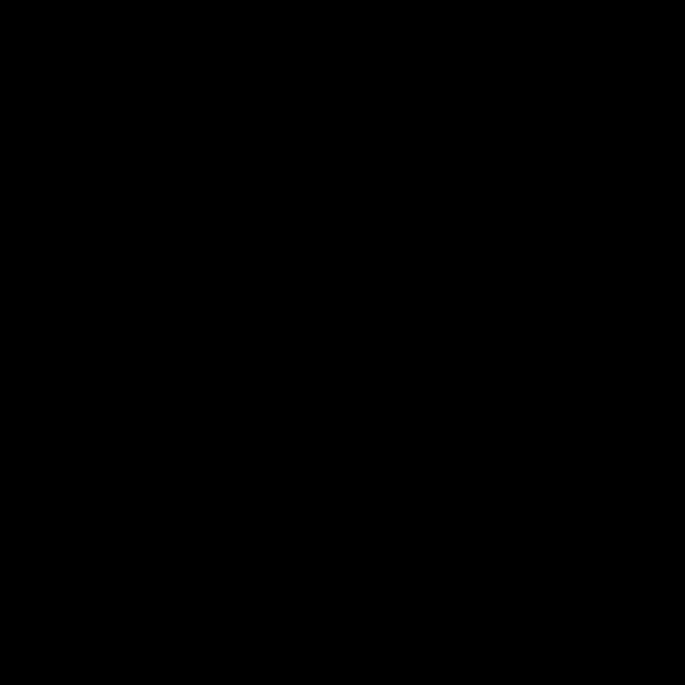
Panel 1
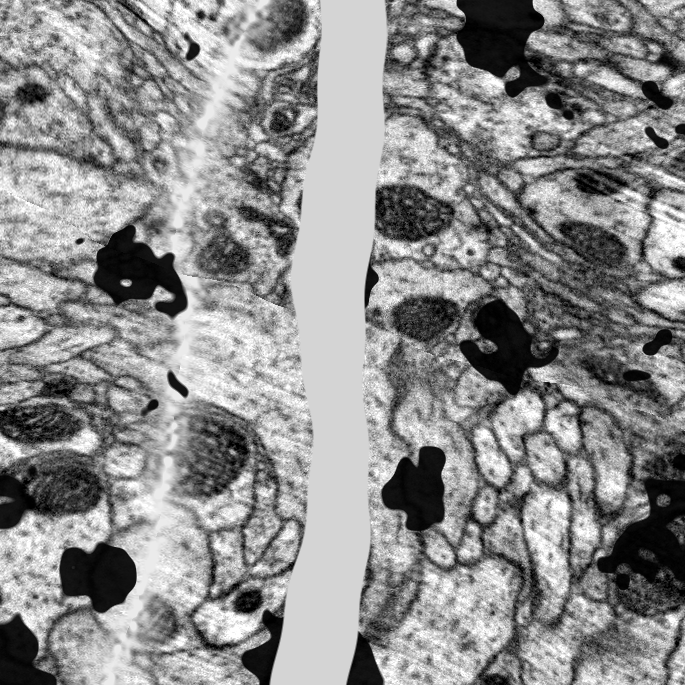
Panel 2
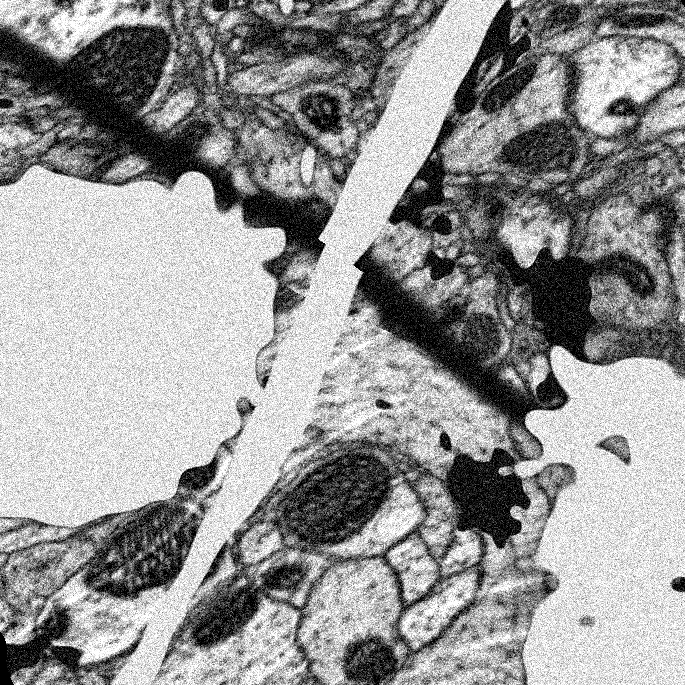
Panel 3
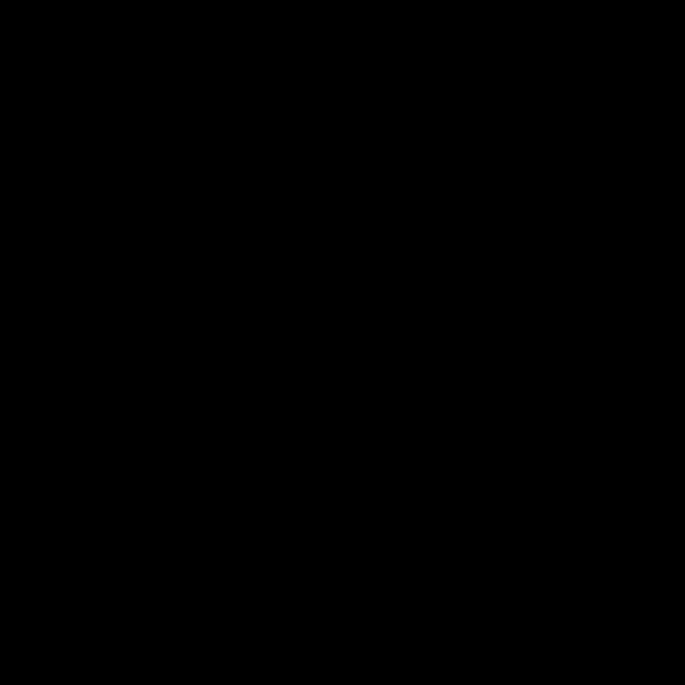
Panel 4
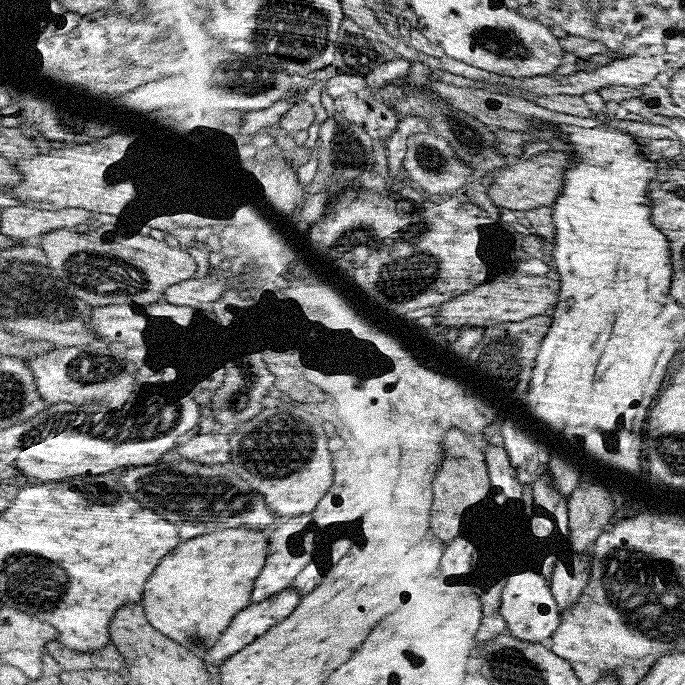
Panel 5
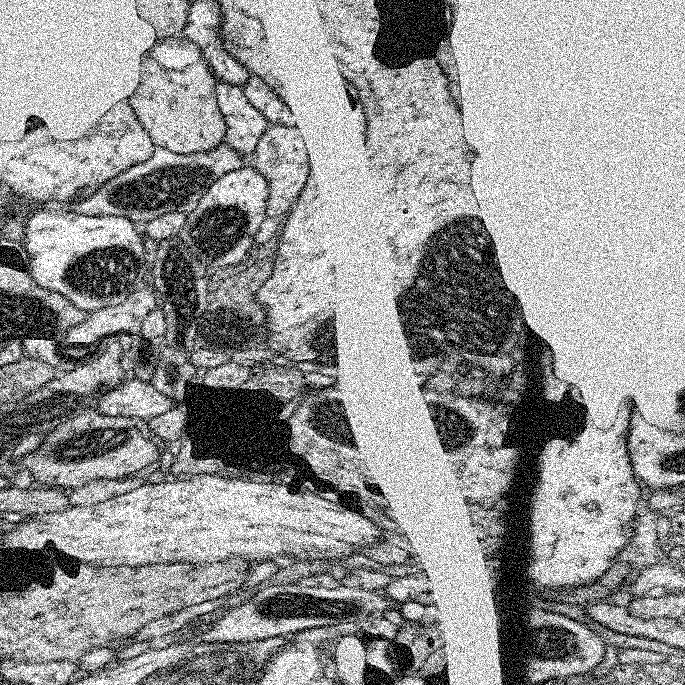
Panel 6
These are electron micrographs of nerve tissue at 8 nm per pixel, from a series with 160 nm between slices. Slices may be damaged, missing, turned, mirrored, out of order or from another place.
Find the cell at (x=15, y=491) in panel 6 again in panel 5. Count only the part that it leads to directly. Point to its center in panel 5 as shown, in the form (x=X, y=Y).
(x=16, y=222)

